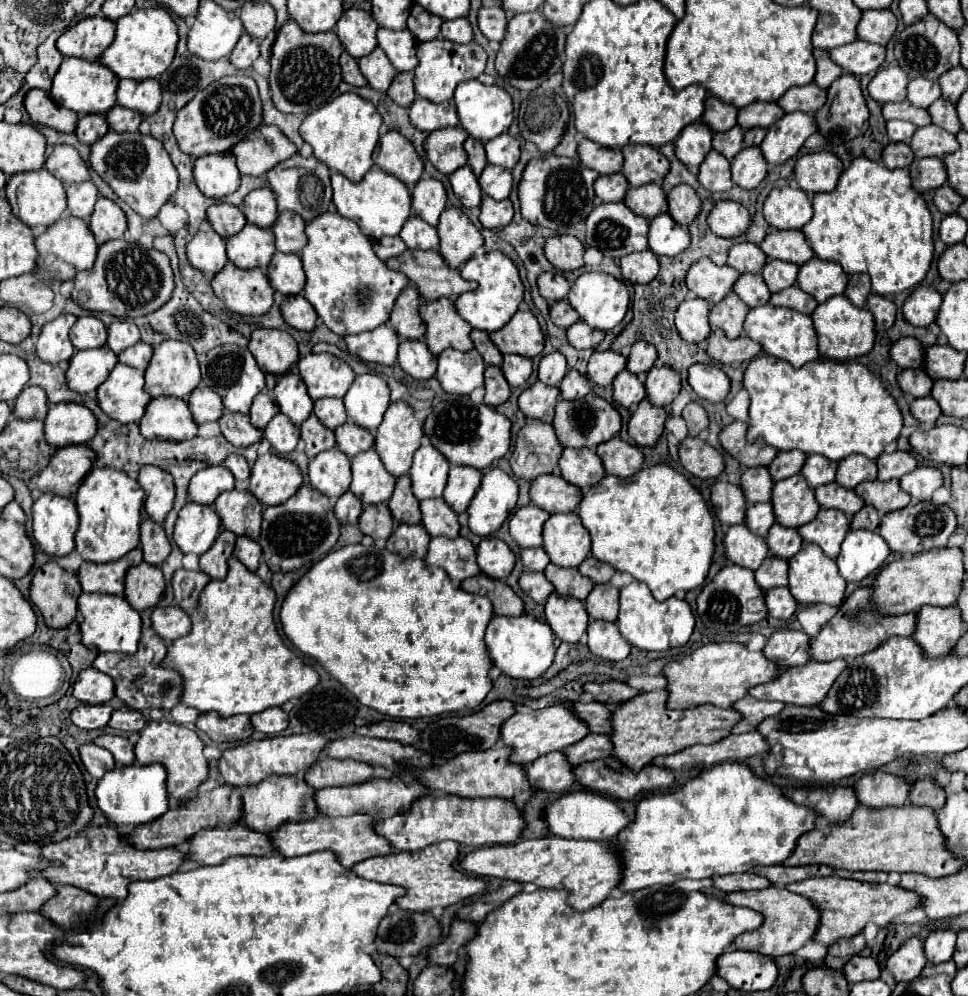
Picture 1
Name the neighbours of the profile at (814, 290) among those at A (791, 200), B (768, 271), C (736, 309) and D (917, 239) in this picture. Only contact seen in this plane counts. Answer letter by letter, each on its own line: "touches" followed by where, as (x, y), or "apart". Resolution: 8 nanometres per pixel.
A: apart
B: touches (797, 274)
C: apart
D: touches (833, 262)

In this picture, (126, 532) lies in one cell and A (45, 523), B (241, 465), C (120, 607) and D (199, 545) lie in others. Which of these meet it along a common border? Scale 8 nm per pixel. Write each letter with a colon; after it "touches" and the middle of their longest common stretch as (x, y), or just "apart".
A: touches (78, 522)
B: apart
C: apart
D: apart

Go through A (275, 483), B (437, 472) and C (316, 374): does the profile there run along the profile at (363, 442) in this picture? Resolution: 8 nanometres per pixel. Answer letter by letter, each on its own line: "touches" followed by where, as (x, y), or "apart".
A: apart
B: apart
C: apart

